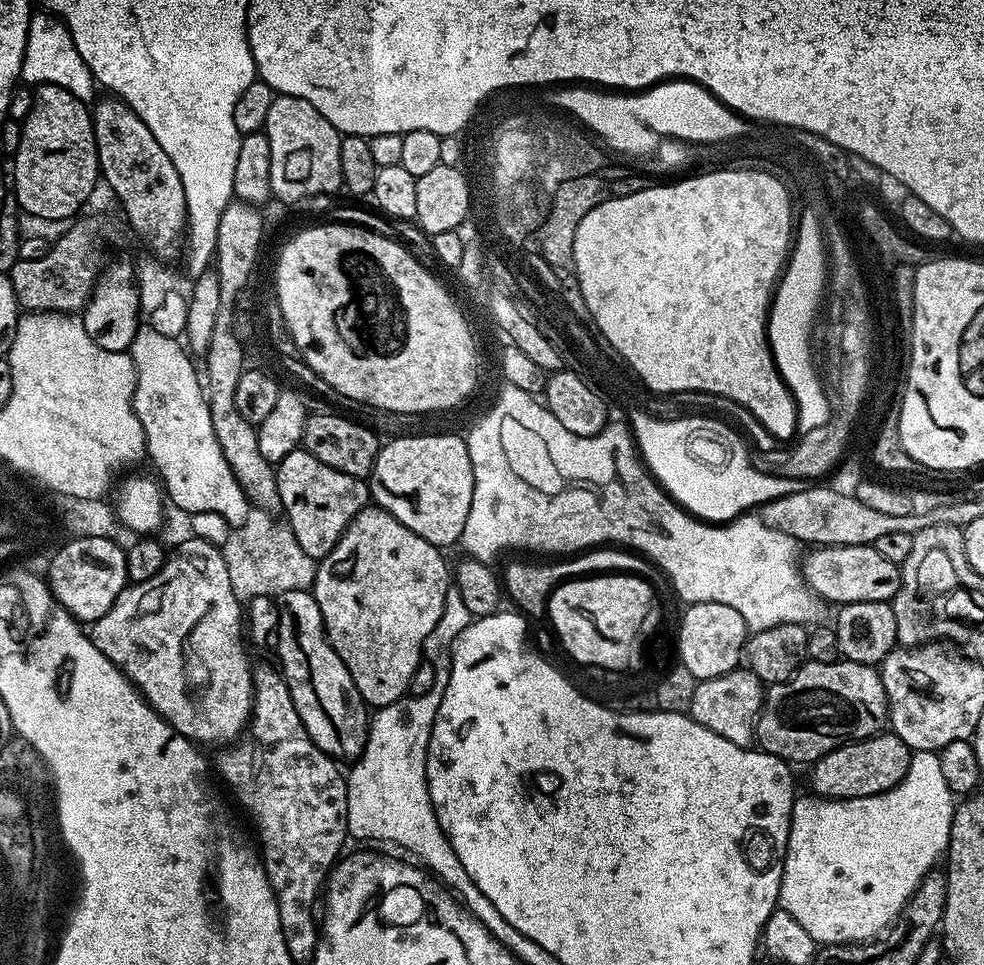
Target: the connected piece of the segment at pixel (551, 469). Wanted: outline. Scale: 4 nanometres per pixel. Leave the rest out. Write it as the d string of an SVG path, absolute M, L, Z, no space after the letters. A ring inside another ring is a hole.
M511 386L502 388L500 397L496 400L496 405L469 432L466 432L468 453L474 470L474 498L470 506L470 514L466 518L466 526L462 530L458 544L459 547L462 546L468 551L466 553L471 559L492 562L492 559L499 554L500 548L504 548L503 550L511 550L518 546L576 548L576 544L594 546L594 542L597 541L628 540L628 544L636 544L640 548L644 548L644 553L648 556L649 561L652 561L655 567L657 564L668 574L668 580L672 583L671 591L676 596L684 593L684 596L691 597L692 600L723 600L724 603L734 606L734 610L738 610L738 614L742 614L742 618L748 624L749 629L752 630L769 628L779 624L807 625L809 623L808 596L810 597L810 589L804 582L804 573L798 560L796 564L797 540L782 534L778 530L770 530L768 526L761 522L759 515L756 514L741 514L735 520L724 523L705 522L689 514L660 487L652 473L648 471L643 459L638 455L633 433L627 423L615 424L615 422L609 422L604 425L604 429L597 436L570 434L570 430L566 430L566 426L562 426L562 422L558 422L558 418L554 418L552 411L541 403L535 395Z

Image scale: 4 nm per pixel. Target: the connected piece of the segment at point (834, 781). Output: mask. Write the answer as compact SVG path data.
M885 730L865 740L842 744L811 765L811 791L817 797L830 800L849 800L889 792L908 773L912 757L913 753L906 746L906 742L891 730Z

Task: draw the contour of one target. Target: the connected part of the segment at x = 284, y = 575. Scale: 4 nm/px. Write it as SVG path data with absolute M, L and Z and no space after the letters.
M249 509L246 522L227 533L228 540L222 547L226 570L230 573L230 586L241 601L247 602L257 594L278 596L287 591L309 591L316 580L317 561L298 545L292 530L275 526L265 509Z

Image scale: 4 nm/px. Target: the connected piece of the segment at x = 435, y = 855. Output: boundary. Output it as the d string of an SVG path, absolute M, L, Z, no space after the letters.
M437 686L421 696L405 695L403 700L396 700L390 706L387 713L389 724L384 724L383 715L376 714L371 717L368 725L368 741L364 752L351 765L352 773L347 773L348 782L348 835L353 841L366 838L366 834L378 834L384 832L386 839L397 849L405 848L417 856L415 859L433 877L438 878L439 883L447 886L462 901L463 907L470 904L489 904L490 898L478 890L474 878L466 874L466 866L458 862L458 854L454 854L454 846L450 846L448 836L442 830L442 826L436 817L436 810L430 802L428 783L426 782L426 758L428 757L428 743L432 727L438 714L438 706L444 697L443 687Z

